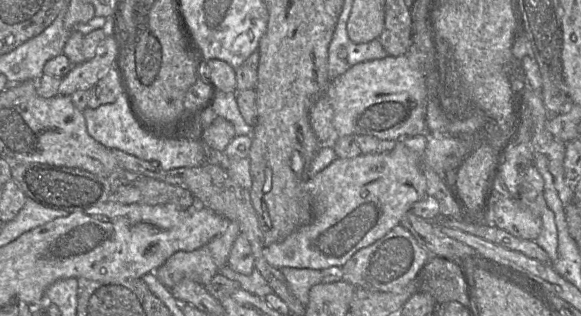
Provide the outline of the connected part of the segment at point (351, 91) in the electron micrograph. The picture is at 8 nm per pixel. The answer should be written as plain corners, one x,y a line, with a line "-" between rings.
408,54
389,56
382,59
361,62
330,81
325,93
309,112
310,125
321,145
333,146
340,137
347,135
370,135
381,140
402,140
426,131
427,86
435,99
430,82
426,83
421,72
421,60
410,59

